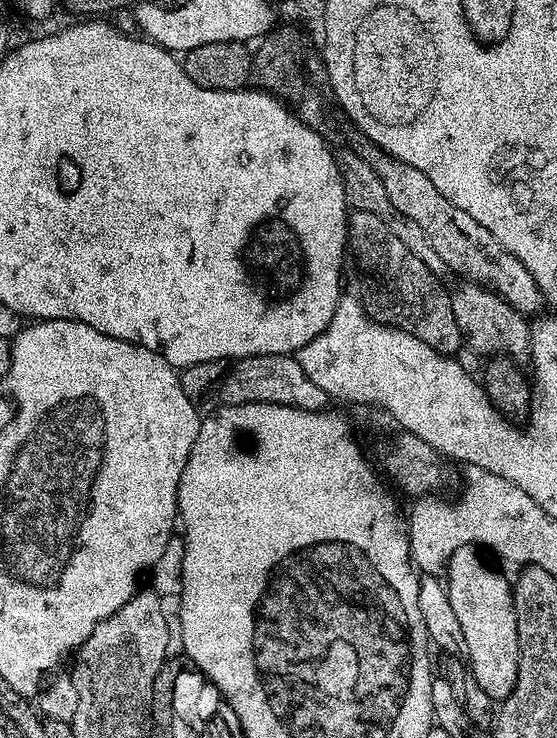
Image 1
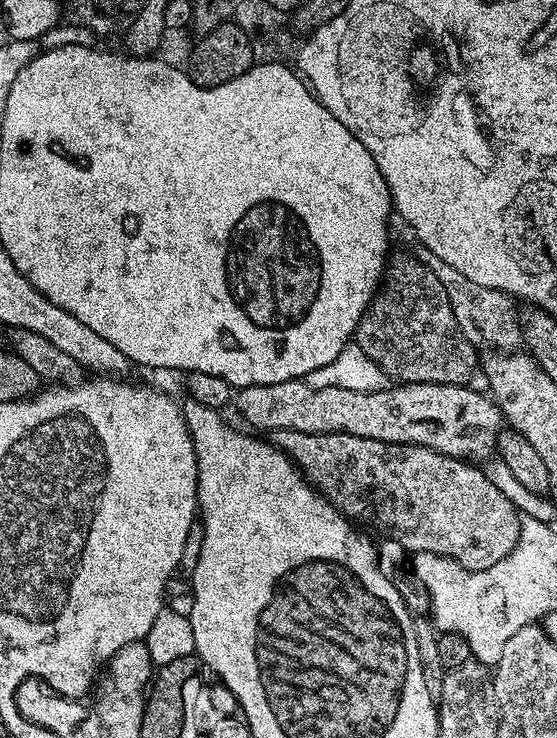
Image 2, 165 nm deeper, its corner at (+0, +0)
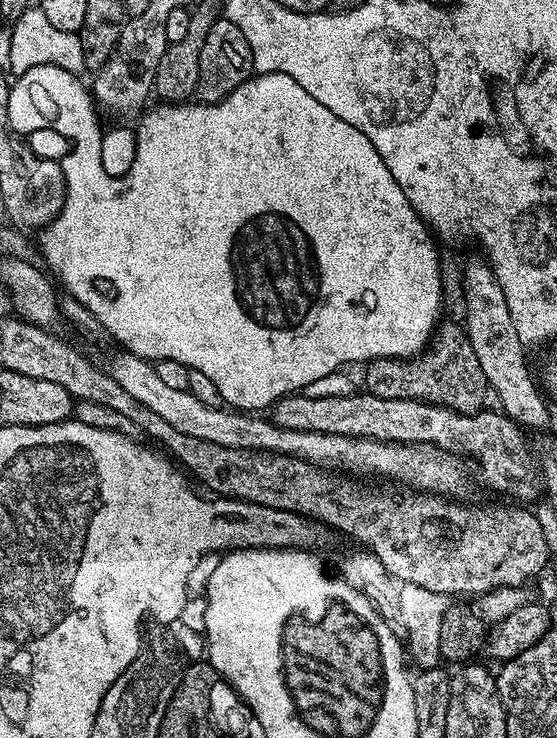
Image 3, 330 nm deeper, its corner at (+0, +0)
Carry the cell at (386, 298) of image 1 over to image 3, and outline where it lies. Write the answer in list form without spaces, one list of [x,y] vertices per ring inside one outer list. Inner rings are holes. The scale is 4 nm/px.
[[[444,322],[439,325],[435,344],[431,350],[425,350],[407,360],[371,361],[363,369],[364,384],[368,387],[365,388],[367,395],[378,398],[425,400],[428,404],[441,404],[462,414],[481,411],[489,384],[482,372],[482,365],[474,354],[468,333],[459,323],[456,325]]]

